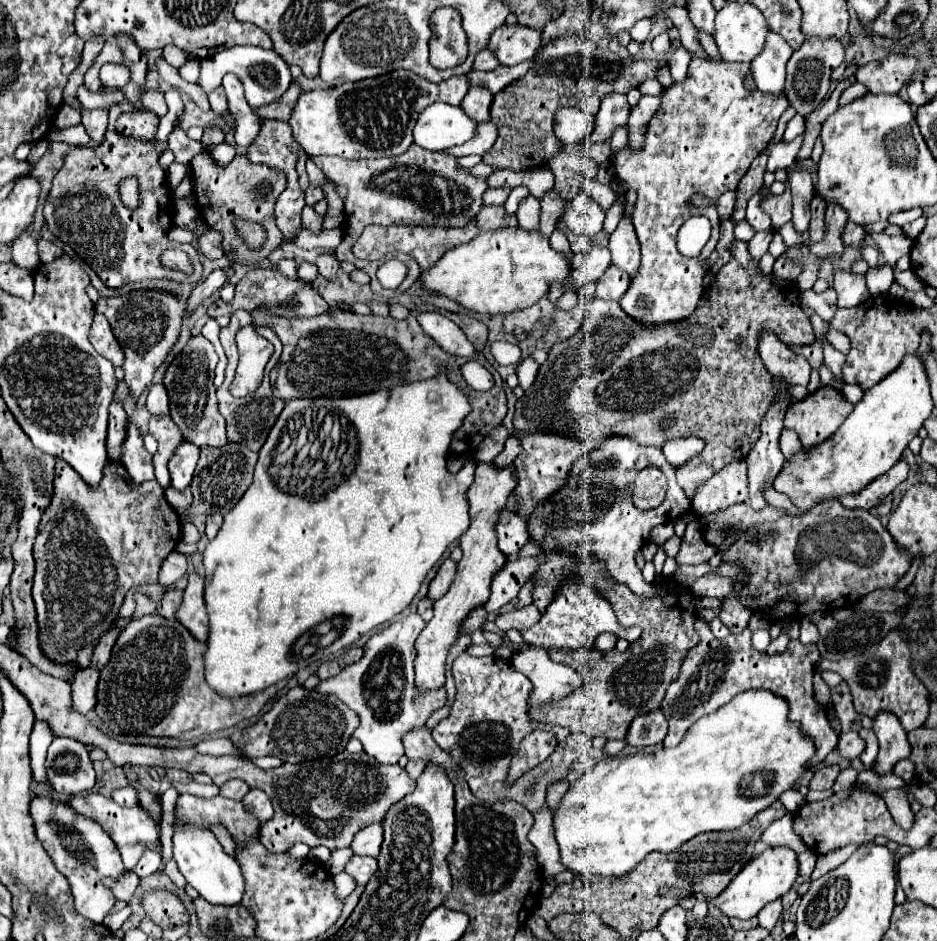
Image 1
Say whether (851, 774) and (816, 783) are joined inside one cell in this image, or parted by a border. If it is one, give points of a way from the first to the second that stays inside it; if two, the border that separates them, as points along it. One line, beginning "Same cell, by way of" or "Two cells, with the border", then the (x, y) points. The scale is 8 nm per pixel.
Two cells, with the border (832, 789), (834, 782), (836, 781), (836, 778), (838, 777), (838, 774), (841, 772), (841, 770)

